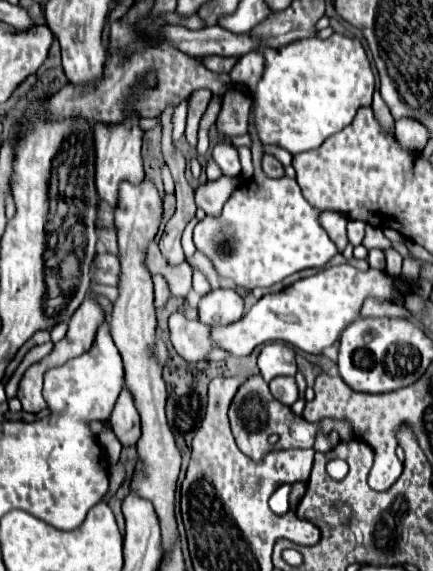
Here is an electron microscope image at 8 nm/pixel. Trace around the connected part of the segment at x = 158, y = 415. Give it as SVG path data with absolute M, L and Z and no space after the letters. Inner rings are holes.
M144 178L140 186L132 186L124 182L120 186L120 200L116 206L116 228L120 238L120 296L114 302L114 310L110 314L110 332L114 344L124 360L126 372L126 388L130 388L136 408L142 418L142 436L136 444L138 448L138 466L132 476L132 488L146 500L156 506L156 514L162 526L162 544L164 552L176 540L176 520L174 520L174 490L180 472L180 452L174 444L174 436L166 422L164 402L166 402L166 386L162 380L162 366L152 358L150 346L154 344L156 330L156 314L154 314L154 294L152 294L152 278L144 268L144 252L148 242L156 236L158 224L162 218L162 200L154 184Z

